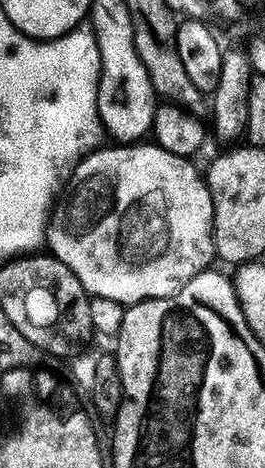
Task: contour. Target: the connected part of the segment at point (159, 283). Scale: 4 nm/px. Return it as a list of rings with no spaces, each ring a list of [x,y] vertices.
[[[140,141],[135,145],[112,145],[112,155],[108,155],[104,163],[112,163],[112,175],[116,175],[116,195],[120,195],[120,203],[116,203],[116,211],[100,219],[100,227],[96,227],[96,235],[88,235],[88,239],[80,239],[80,243],[60,243],[60,247],[68,251],[68,255],[64,255],[65,265],[75,273],[89,296],[109,299],[121,305],[141,303],[144,299],[161,299],[167,295],[173,295],[175,291],[182,289],[184,284],[189,283],[195,275],[213,266],[212,259],[215,260],[217,254],[216,245],[212,240],[212,192],[208,190],[205,176],[201,172],[200,175],[196,172],[196,167],[192,162],[191,158],[170,153],[166,149],[157,147],[152,141]]]

